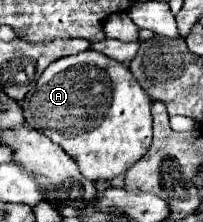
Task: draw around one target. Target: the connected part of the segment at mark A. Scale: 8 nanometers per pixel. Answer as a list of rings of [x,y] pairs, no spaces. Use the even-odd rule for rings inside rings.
[[[92,49],[50,63],[32,91],[24,97],[22,109],[26,111],[26,123],[58,143],[76,161],[80,173],[92,181],[110,181],[126,173],[128,167],[148,151],[152,141],[152,99],[144,95],[144,89],[124,63],[108,59],[104,53]]]

